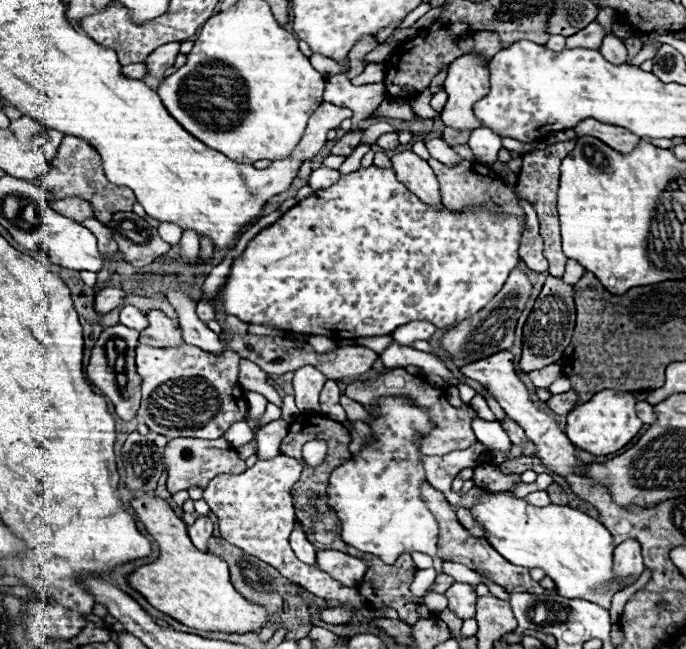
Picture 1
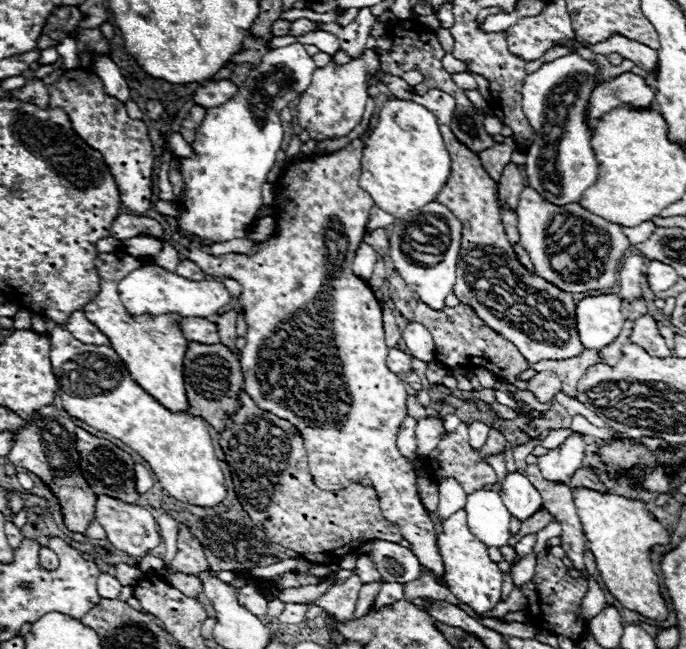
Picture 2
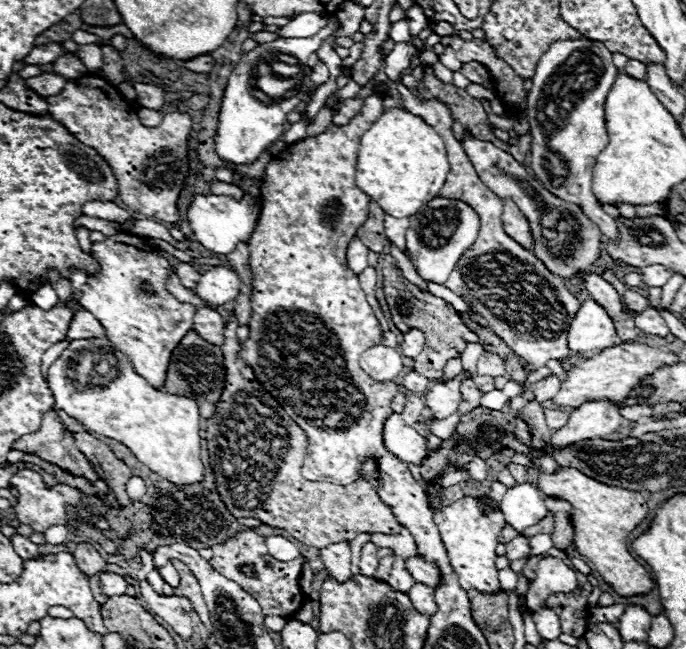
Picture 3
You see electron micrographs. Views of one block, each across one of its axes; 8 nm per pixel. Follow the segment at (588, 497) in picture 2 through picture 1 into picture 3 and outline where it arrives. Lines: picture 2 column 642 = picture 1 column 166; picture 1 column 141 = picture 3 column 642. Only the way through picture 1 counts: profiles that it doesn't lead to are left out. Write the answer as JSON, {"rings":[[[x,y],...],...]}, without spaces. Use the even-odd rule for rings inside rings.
{"rings":[[[530,464],[526,466],[526,480],[530,484],[536,484],[544,496],[556,496],[572,504],[570,522],[574,526],[574,548],[596,566],[602,578],[614,586],[618,594],[646,594],[654,586],[652,578],[634,560],[626,544],[628,534],[634,530],[634,526],[648,516],[648,504],[640,492],[600,484],[576,468],[558,468],[554,474],[544,474],[540,468],[536,468],[536,464]]]}

